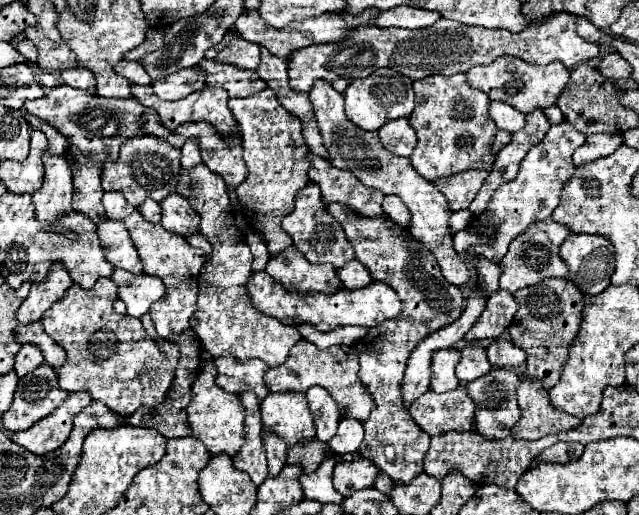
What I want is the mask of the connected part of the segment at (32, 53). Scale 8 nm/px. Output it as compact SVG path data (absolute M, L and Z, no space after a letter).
M24 39L24 41L20 41L18 45L16 45L16 49L26 57L26 61L30 61L30 63L36 63L36 57L38 57L38 49L36 49L36 45L32 43L32 41L28 41L28 39Z

